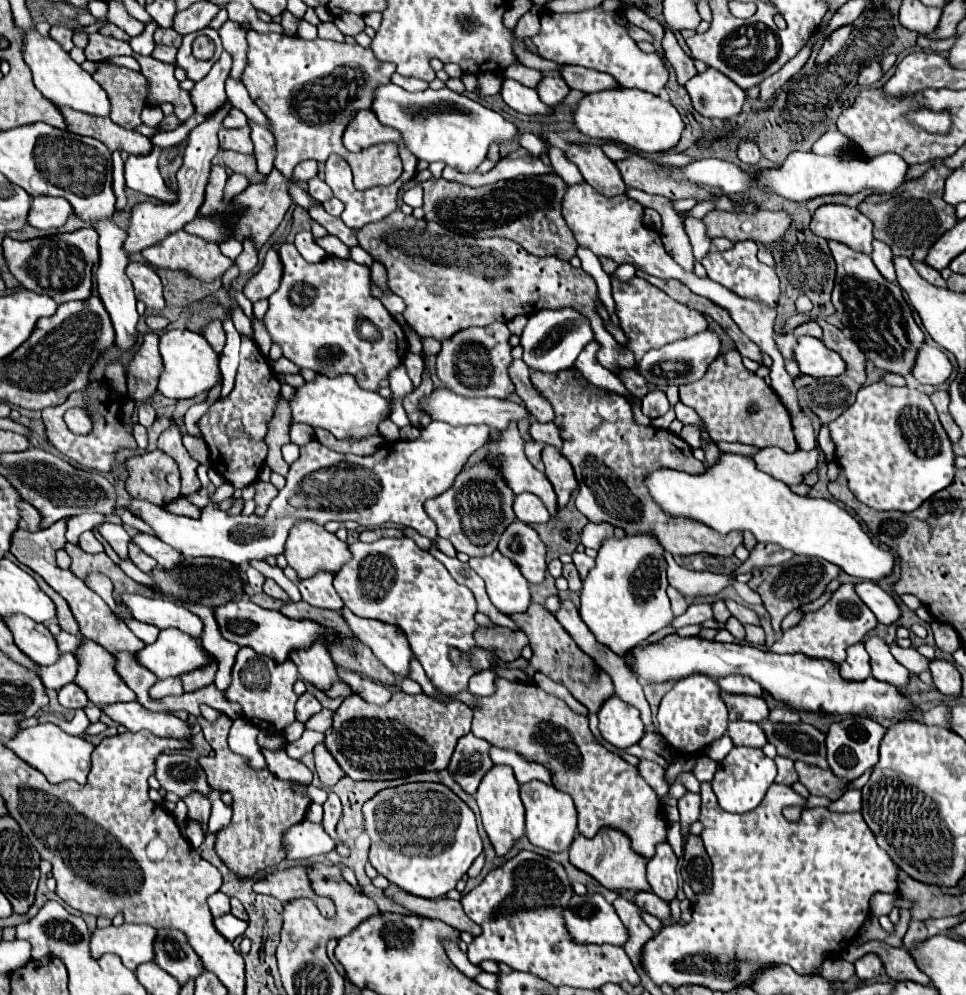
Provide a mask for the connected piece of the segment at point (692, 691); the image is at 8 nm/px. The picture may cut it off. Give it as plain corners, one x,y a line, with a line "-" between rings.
692,675
678,681
662,699
658,711
658,733
668,741
670,749
678,755
698,755
712,741
728,731
728,711
720,701
718,685
706,675

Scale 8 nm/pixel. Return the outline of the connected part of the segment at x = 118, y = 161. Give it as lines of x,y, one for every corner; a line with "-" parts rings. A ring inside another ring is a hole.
120,150
112,153
112,189
116,193
116,211
124,211
126,207
126,185
124,185
124,161

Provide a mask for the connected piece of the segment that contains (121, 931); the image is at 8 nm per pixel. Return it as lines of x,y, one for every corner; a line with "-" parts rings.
124,923
120,927
96,929
90,935
90,955
92,959
100,959
106,953
118,955
130,971
136,971
140,963
152,961
152,941
156,937
156,929
148,925

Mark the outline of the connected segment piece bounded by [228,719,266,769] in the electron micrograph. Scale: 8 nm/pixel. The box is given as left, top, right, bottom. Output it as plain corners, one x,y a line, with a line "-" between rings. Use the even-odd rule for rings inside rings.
234,721
232,729
230,729
230,735
228,735
228,745
234,753
242,755
248,759
250,767
252,769
264,769
266,767
266,761
260,753
260,747
256,743
256,735
258,735
258,729
250,723
250,721

